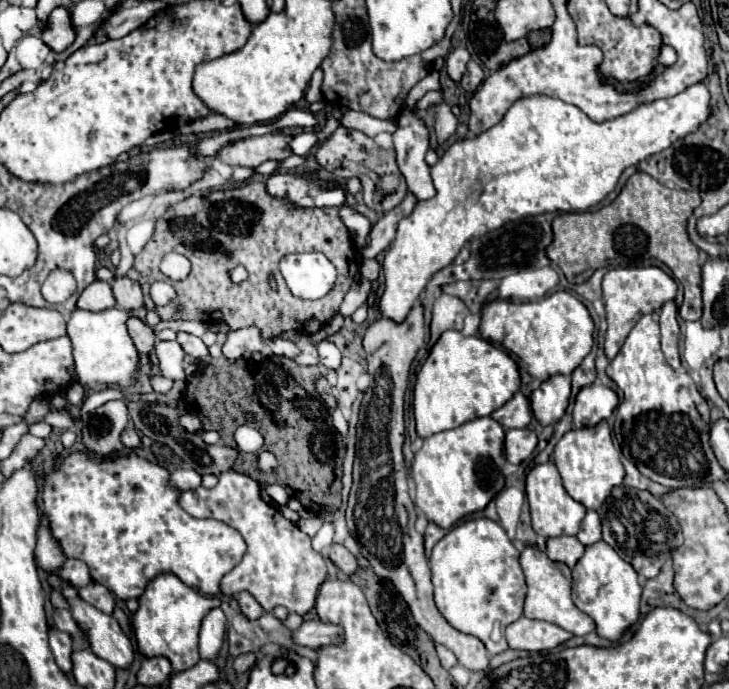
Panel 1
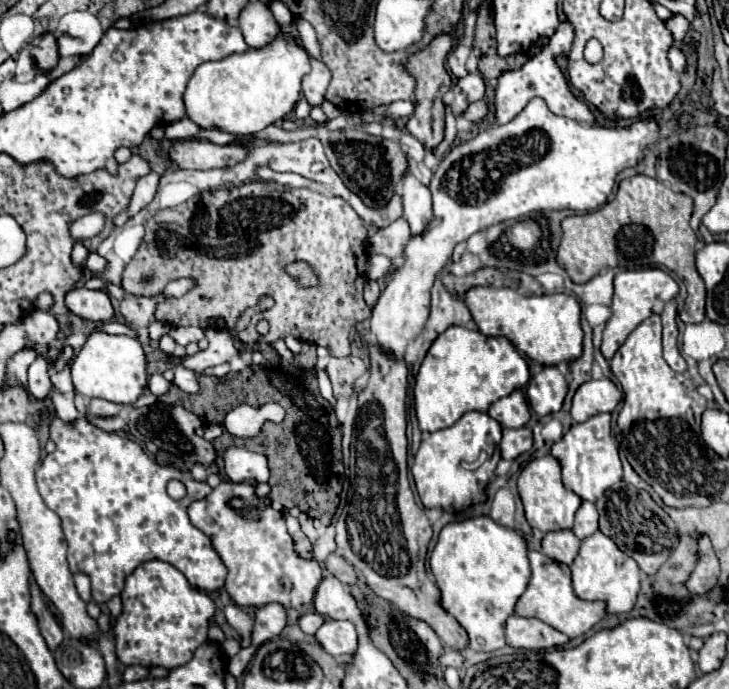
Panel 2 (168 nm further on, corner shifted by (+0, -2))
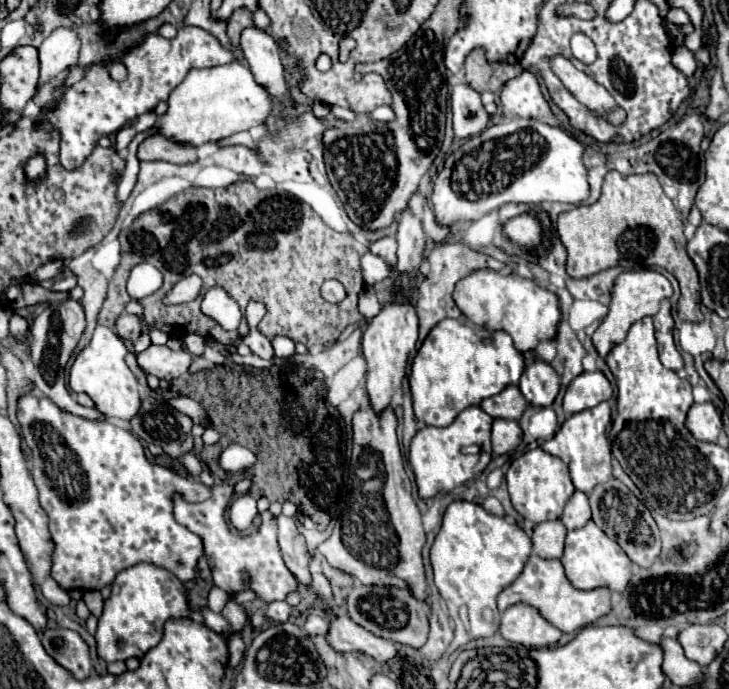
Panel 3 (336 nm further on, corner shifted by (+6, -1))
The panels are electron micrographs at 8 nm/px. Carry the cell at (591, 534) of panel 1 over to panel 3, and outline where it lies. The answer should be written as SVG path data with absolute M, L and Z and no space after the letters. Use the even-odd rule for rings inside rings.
M574 492L574 496L568 500L564 514L562 514L562 524L568 530L576 530L586 526L586 522L590 520L590 506L588 506L588 496L582 492Z

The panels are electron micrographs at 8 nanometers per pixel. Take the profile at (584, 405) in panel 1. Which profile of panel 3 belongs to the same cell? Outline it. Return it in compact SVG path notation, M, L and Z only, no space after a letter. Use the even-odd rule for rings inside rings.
M582 372L580 378L574 378L570 382L568 390L566 390L566 396L564 396L564 412L570 416L570 414L582 412L586 408L594 408L600 402L606 402L610 398L612 398L612 386L610 386L608 378L602 372Z

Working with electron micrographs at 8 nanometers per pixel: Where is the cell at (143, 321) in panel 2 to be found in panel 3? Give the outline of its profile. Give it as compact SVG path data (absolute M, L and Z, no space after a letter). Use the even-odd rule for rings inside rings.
M120 314L116 320L116 334L124 340L136 340L142 332L140 328L140 316L138 314Z

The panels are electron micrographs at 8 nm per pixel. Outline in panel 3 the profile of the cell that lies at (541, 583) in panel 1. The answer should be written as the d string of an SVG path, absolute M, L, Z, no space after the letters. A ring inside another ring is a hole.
M532 554L516 582L500 592L498 596L498 608L504 612L506 608L514 604L528 604L534 606L550 624L554 624L562 632L576 632L588 624L594 624L600 616L610 612L610 590L596 588L596 590L576 590L568 578L564 576L562 562L560 560L544 560L536 554Z

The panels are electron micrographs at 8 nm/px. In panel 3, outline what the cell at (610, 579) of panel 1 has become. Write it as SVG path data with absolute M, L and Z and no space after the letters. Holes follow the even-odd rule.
M592 520L584 528L568 532L562 564L566 570L566 578L578 590L594 590L604 586L610 592L624 592L632 578L630 558L624 554L624 550L620 550L618 542L610 540Z

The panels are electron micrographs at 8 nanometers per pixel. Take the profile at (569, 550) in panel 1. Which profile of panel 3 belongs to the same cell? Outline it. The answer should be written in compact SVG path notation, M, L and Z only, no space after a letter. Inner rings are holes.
M560 520L540 522L532 534L532 552L540 558L562 558L566 528Z

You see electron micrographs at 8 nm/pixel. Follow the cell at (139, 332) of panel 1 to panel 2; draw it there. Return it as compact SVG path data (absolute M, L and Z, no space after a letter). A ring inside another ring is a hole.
M76 287L66 293L64 303L74 315L96 321L96 323L104 323L114 317L110 297L104 291L90 291L84 287Z

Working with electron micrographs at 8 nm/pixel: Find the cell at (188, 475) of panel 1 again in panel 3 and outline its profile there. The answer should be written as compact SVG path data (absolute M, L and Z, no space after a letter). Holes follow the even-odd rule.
M184 454L184 458L182 458L182 464L186 466L186 470L192 474L192 476L200 476L200 472L202 472L202 464L200 464L200 460L194 456L194 454Z

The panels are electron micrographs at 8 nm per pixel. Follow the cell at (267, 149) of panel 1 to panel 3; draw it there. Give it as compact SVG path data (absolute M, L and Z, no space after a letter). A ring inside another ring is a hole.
M152 136L138 146L140 160L164 160L172 164L192 164L198 160L198 150L190 144L180 144L164 136Z

